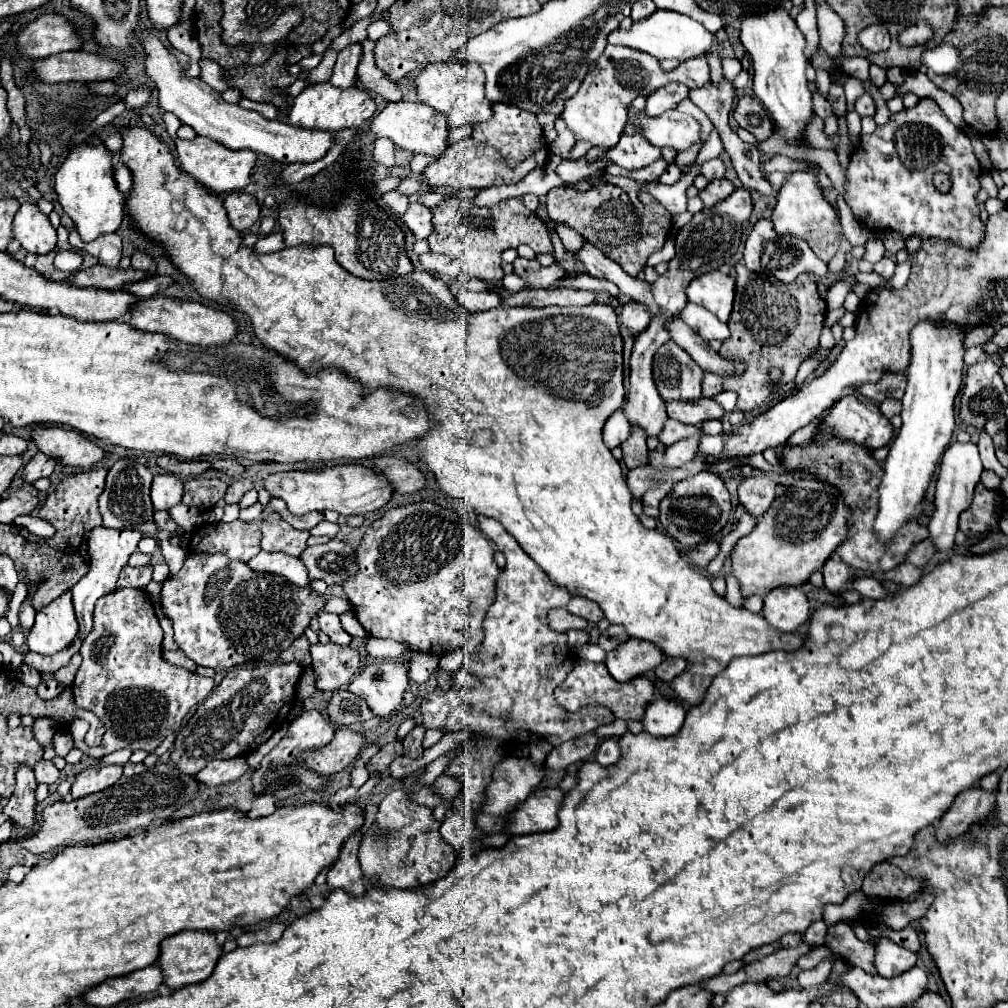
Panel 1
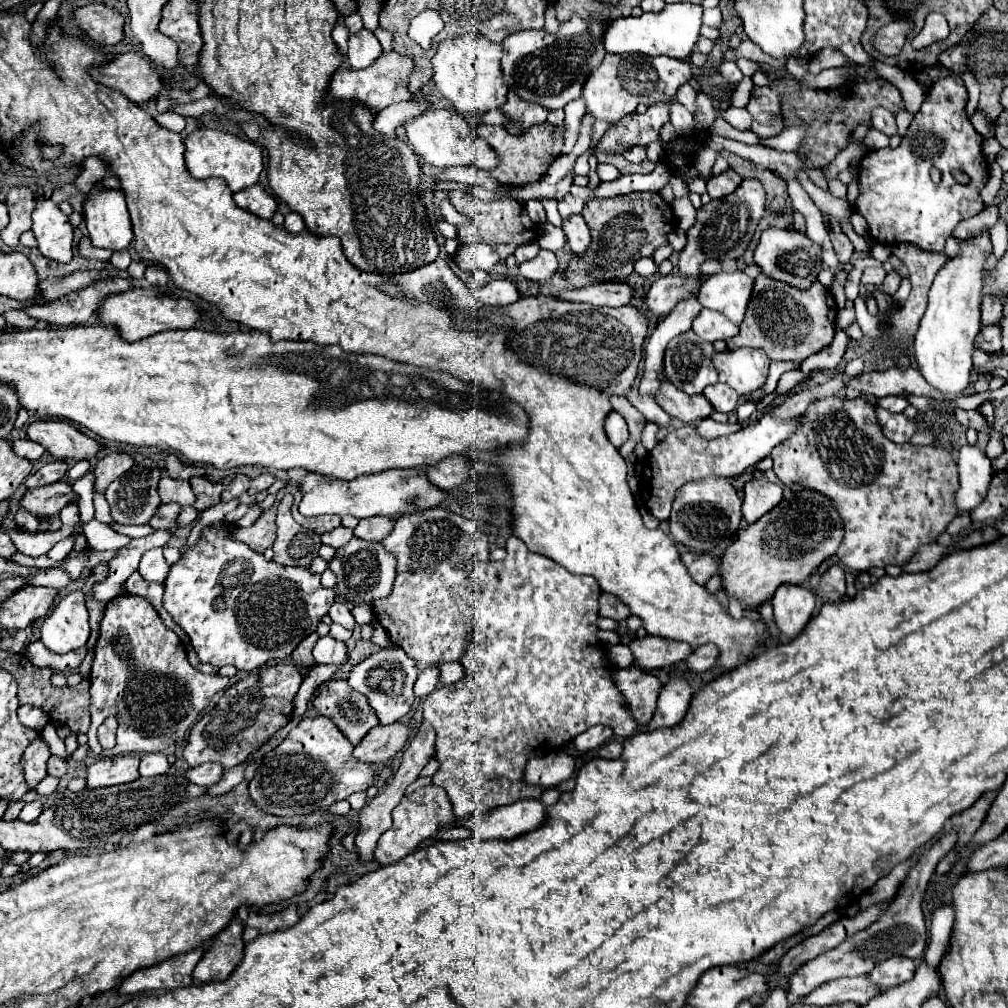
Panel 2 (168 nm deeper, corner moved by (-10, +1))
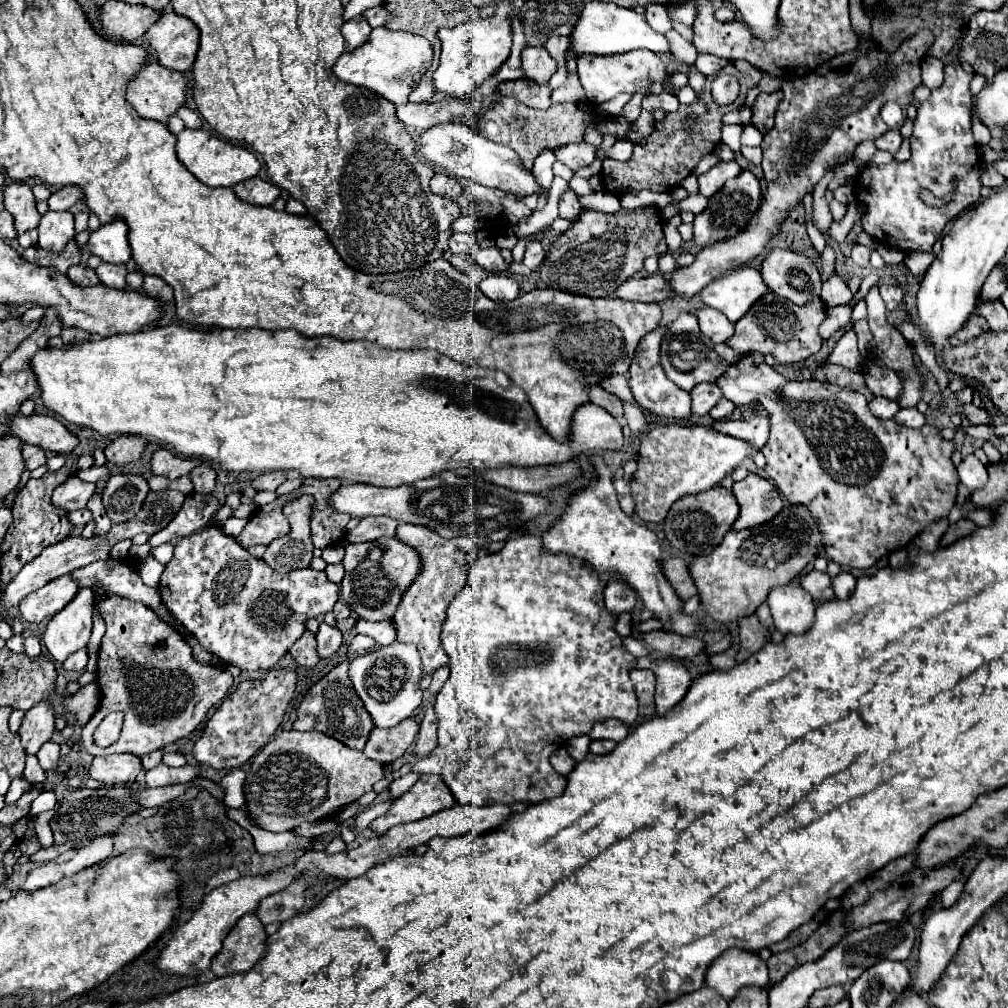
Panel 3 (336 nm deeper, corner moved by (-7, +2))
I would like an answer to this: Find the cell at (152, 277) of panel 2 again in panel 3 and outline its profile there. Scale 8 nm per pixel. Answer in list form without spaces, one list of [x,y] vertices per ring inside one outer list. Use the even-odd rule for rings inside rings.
[[[144,276],[144,284],[142,290],[146,296],[160,300],[162,304],[170,304],[172,302],[172,288],[160,280],[158,276]]]

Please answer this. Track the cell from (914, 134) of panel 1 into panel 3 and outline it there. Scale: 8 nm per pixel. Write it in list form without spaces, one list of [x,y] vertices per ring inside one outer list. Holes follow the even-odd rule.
[[[960,64],[946,66],[944,84],[918,108],[914,132],[910,136],[912,158],[908,162],[866,166],[860,172],[860,202],[866,208],[862,228],[878,242],[906,252],[932,252],[944,226],[980,200],[982,184],[978,180],[978,144],[972,136],[970,80],[972,76],[966,74]],[[920,188],[928,188],[930,192],[954,192],[954,198],[950,204],[930,208],[918,198]]]

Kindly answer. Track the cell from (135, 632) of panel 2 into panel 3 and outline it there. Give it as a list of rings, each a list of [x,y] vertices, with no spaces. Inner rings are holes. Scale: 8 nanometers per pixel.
[[[112,594],[100,596],[96,608],[106,622],[98,660],[102,702],[98,712],[82,728],[86,752],[90,756],[108,756],[114,754],[114,750],[130,750],[136,756],[144,756],[192,734],[206,718],[208,710],[224,700],[234,684],[234,676],[222,668],[194,662],[192,650],[184,638],[142,602]],[[114,710],[126,714],[122,734],[112,746],[100,748],[94,744],[92,734],[100,720]]]

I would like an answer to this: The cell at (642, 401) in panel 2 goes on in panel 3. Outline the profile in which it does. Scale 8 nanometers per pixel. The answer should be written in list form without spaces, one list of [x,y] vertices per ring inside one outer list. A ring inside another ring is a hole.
[[[608,376],[608,378],[600,380],[600,386],[606,392],[618,396],[622,402],[634,402],[634,398],[630,394],[630,388],[628,388],[628,380],[624,376]]]

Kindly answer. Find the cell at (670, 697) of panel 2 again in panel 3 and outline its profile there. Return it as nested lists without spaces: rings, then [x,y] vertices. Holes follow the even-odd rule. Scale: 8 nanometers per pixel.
[[[654,658],[652,672],[656,674],[656,710],[658,714],[664,714],[686,696],[692,678],[688,670],[682,664],[674,662],[672,658]]]

